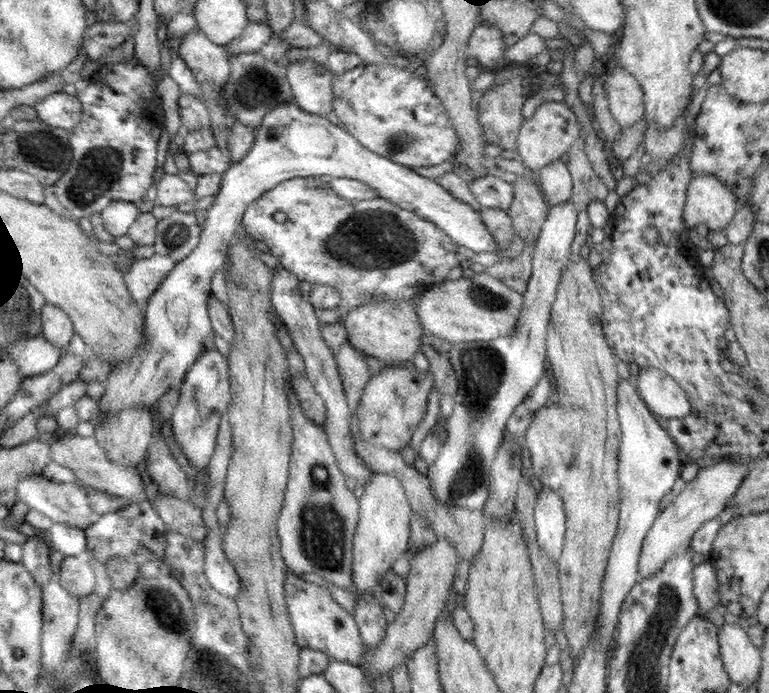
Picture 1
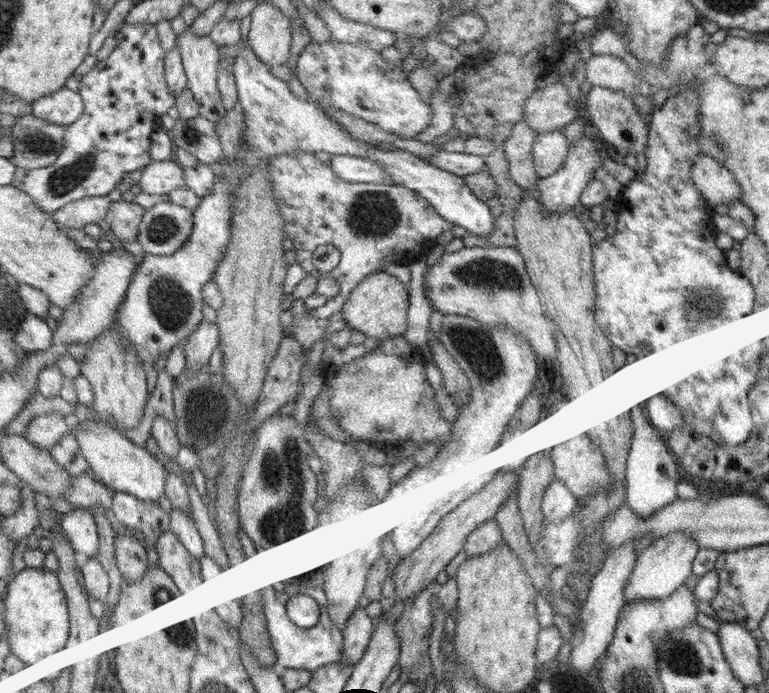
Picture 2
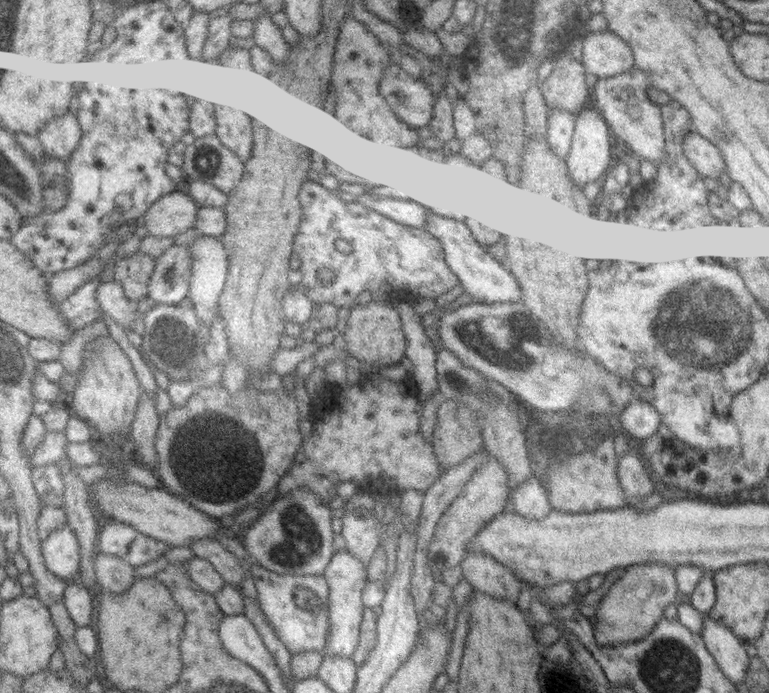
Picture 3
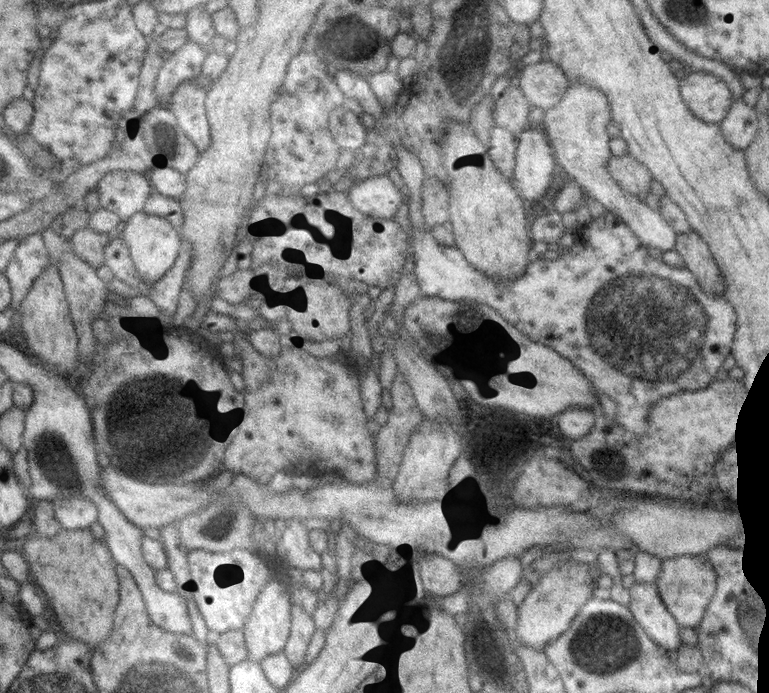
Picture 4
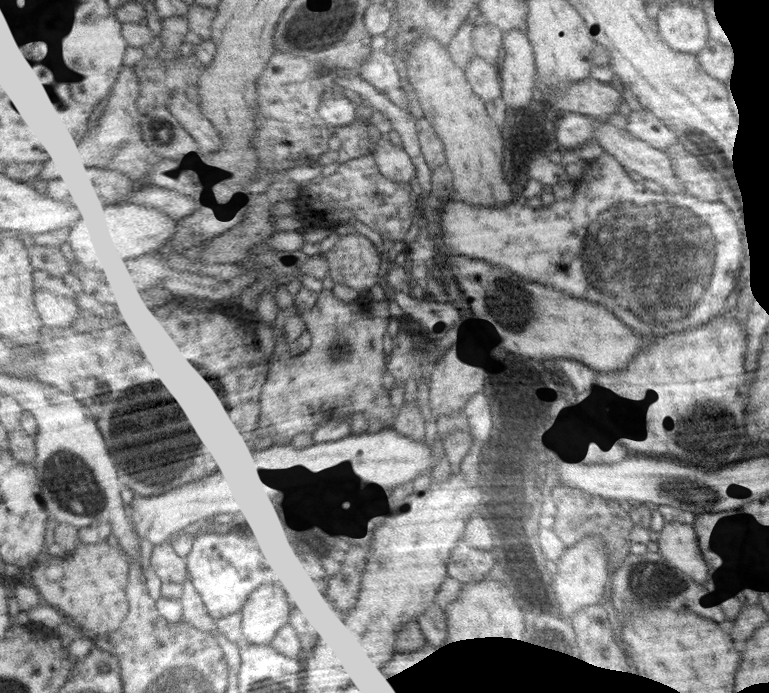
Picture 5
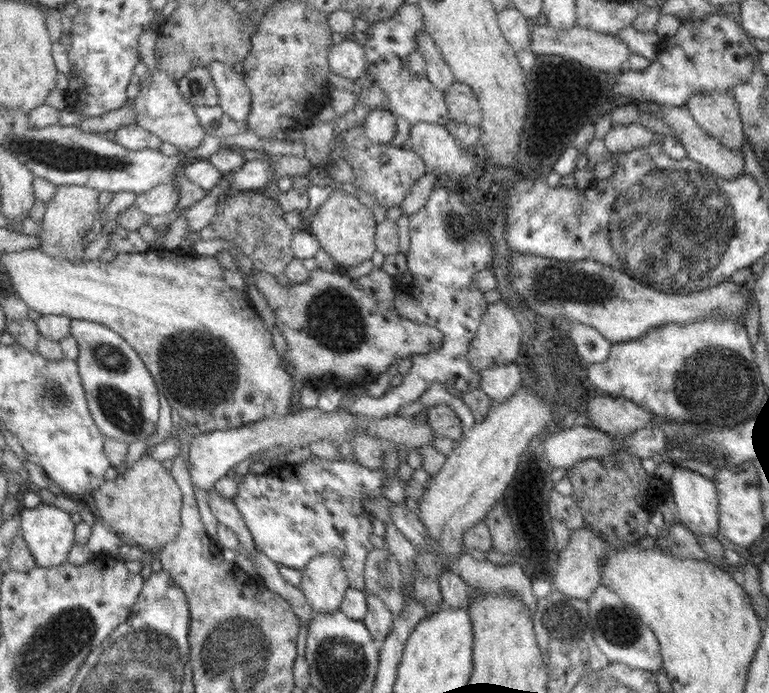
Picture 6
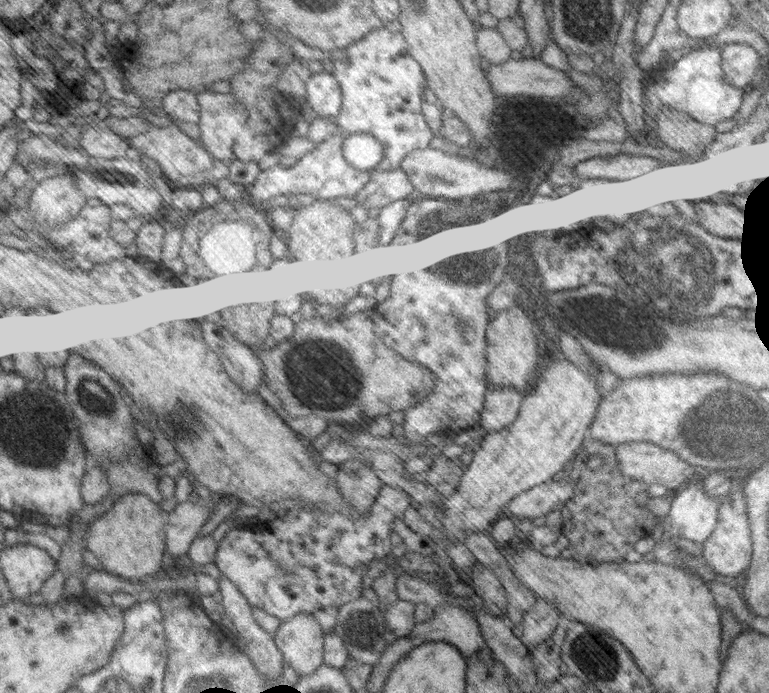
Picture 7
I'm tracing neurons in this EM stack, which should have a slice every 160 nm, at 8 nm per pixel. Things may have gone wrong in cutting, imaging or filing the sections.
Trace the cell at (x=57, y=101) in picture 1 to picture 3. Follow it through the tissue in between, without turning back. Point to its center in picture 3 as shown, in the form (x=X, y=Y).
(x=60, y=137)

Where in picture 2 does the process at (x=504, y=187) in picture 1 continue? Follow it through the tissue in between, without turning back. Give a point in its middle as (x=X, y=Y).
(x=461, y=164)

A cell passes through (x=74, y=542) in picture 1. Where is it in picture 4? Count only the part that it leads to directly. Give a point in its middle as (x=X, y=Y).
(x=0, y=501)

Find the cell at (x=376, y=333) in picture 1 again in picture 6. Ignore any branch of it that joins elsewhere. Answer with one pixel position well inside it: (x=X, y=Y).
(x=344, y=230)

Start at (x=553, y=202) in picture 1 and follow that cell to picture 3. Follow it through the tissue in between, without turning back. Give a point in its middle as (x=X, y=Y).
(x=560, y=125)

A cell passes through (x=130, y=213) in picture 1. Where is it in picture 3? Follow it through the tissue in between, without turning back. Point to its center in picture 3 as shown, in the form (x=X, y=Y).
(x=62, y=286)

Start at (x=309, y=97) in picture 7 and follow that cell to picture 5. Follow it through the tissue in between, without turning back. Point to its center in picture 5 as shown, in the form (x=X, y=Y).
(x=336, y=111)

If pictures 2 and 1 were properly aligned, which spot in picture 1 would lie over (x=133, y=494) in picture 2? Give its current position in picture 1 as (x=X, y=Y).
(x=129, y=502)

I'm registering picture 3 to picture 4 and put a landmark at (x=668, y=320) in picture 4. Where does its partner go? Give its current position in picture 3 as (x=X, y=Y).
(x=723, y=316)

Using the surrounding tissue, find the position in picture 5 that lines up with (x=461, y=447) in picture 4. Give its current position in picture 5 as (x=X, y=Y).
(x=478, y=391)

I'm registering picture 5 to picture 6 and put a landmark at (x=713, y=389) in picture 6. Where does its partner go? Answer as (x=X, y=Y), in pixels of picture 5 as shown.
(x=700, y=437)

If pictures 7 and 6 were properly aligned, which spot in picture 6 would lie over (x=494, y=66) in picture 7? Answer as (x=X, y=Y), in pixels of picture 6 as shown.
(x=514, y=27)

